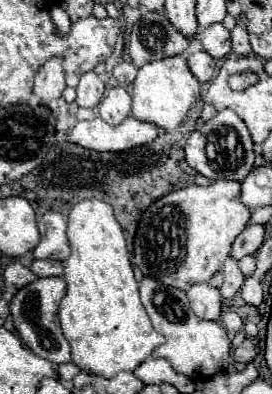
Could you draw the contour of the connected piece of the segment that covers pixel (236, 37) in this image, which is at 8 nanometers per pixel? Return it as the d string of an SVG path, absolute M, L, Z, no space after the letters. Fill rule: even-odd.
M235 26L231 30L231 42L233 42L233 52L239 56L249 56L251 54L251 46L249 46L249 34L245 28Z

